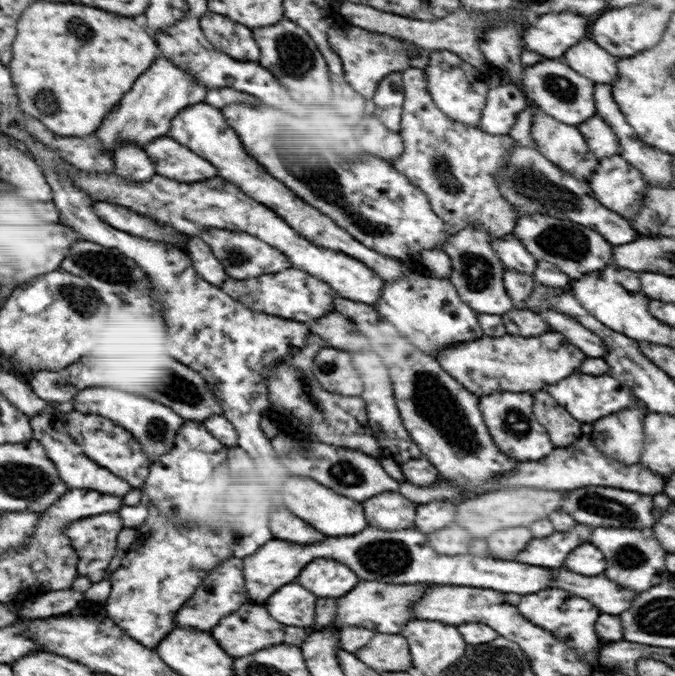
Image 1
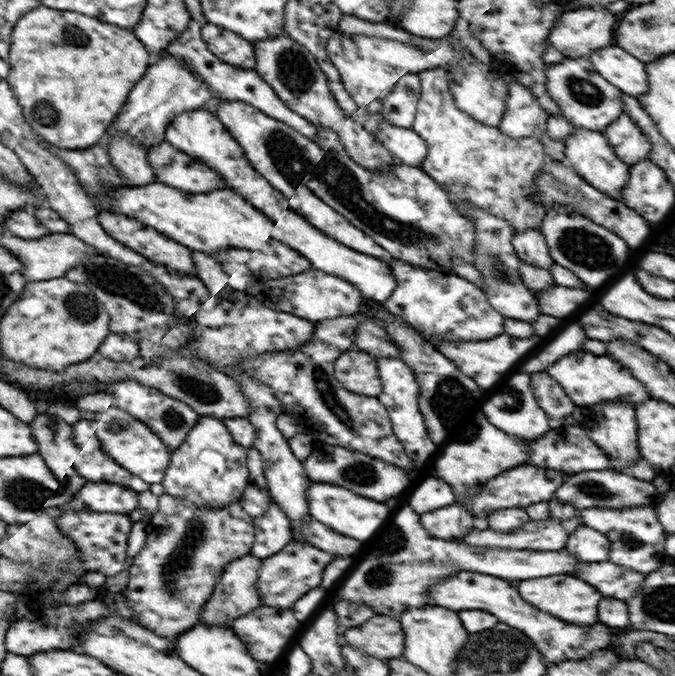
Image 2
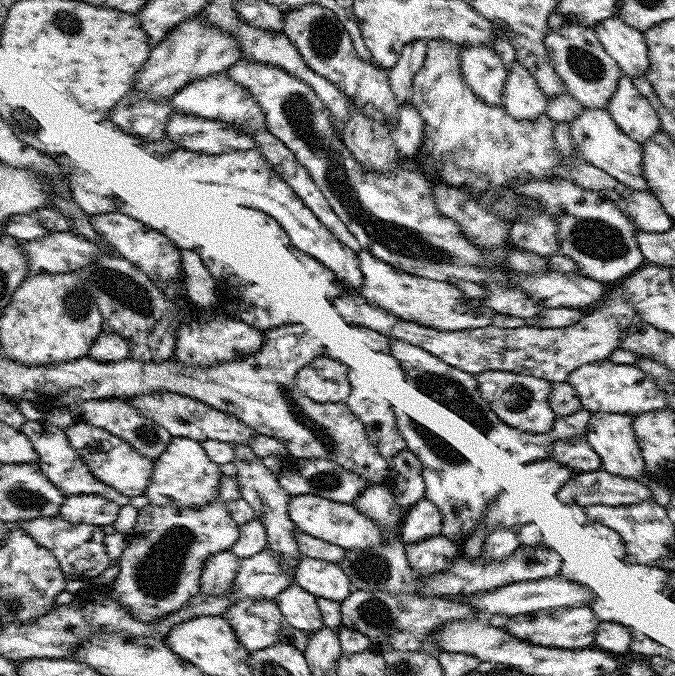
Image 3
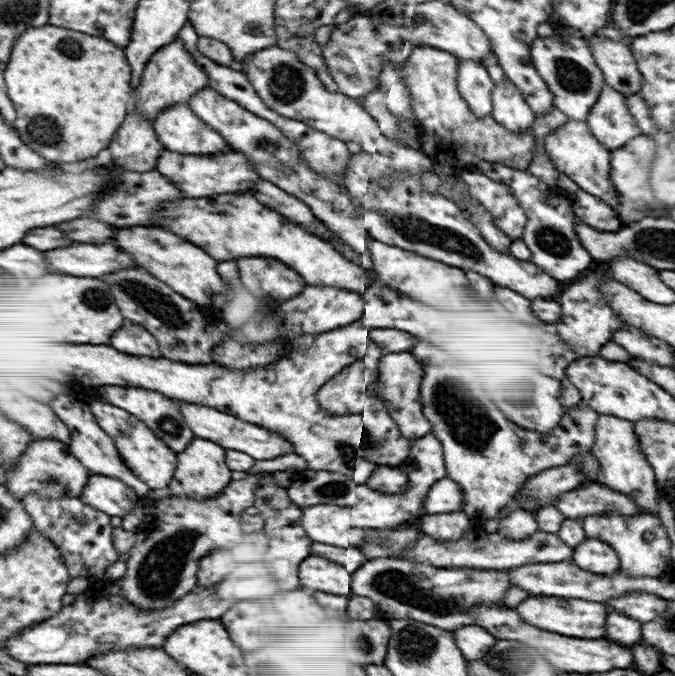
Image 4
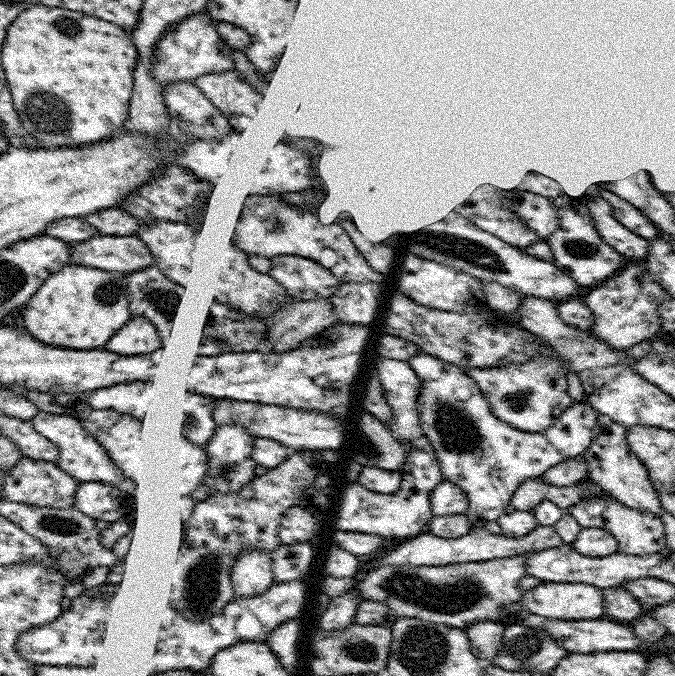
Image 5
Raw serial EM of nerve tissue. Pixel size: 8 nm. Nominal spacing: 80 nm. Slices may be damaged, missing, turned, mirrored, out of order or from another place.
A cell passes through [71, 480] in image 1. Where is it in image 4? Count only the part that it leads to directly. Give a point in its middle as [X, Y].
[90, 444]

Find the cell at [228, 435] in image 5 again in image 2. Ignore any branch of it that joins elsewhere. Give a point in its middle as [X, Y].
[211, 469]

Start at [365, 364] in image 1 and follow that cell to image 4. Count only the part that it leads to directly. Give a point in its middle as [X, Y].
[400, 374]

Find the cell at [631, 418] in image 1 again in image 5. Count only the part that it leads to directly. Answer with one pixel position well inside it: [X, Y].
[611, 464]

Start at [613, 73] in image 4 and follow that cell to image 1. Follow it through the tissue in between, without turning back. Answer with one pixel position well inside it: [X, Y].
[588, 60]

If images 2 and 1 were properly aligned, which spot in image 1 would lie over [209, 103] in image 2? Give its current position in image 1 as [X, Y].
[212, 93]

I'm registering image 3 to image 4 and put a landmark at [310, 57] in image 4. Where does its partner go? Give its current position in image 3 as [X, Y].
[347, 19]

